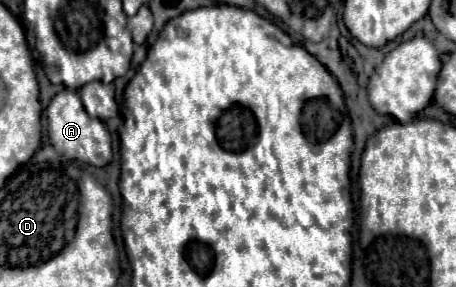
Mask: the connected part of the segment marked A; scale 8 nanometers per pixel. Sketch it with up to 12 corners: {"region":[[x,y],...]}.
{"region":[[76,91],[54,95],[48,139],[66,159],[104,167],[110,133]]}

